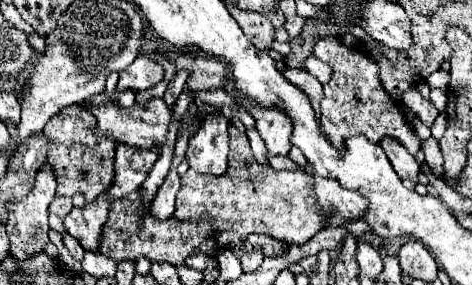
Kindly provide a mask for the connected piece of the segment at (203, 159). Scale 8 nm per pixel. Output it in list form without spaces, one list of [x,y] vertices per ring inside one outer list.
[[[210,115],[192,135],[186,151],[188,165],[198,173],[222,175],[229,153],[229,121],[224,115]]]

